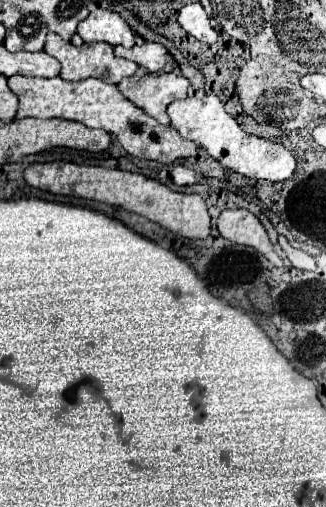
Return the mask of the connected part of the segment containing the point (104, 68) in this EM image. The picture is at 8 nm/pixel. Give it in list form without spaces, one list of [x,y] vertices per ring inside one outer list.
[[[48,34],[46,36],[46,44],[44,44],[44,52],[54,56],[60,64],[60,76],[64,80],[84,80],[84,78],[100,78],[106,80],[108,84],[118,84],[122,78],[126,76],[134,76],[134,72],[138,70],[138,66],[130,60],[124,58],[116,58],[112,52],[110,44],[104,42],[94,42],[94,44],[82,44],[82,46],[74,46],[64,42],[62,38],[58,38],[58,34]]]

